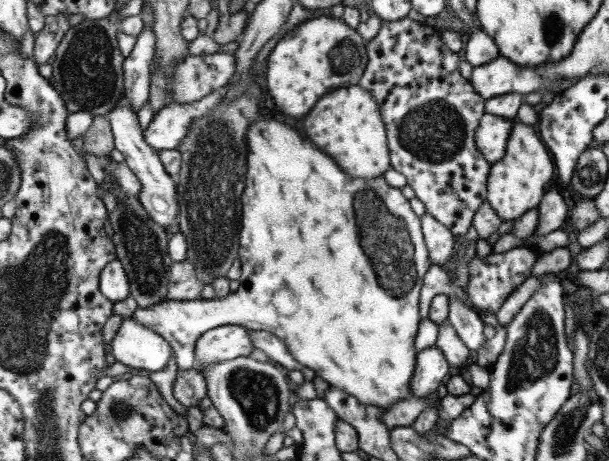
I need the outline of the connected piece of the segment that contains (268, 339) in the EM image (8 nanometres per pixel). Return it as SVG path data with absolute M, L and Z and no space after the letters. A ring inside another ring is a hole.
M250 329L250 337L254 348L259 348L268 357L278 362L287 369L299 370L303 374L303 381L311 381L315 372L296 359L289 350L288 344L285 344L276 334L267 331Z

